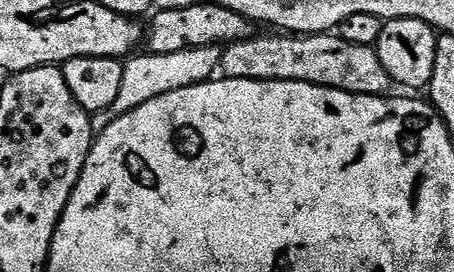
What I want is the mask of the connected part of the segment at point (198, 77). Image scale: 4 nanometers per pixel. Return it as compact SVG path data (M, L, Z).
M214 47L199 48L198 50L178 50L178 54L154 54L153 52L145 51L143 53L144 56L140 55L129 55L123 61L122 86L118 89L118 98L114 98L114 102L106 110L102 110L92 116L93 129L102 129L110 122L114 122L122 114L126 114L130 110L138 110L138 106L146 106L146 102L150 102L150 98L162 98L162 94L170 94L172 90L182 90L186 86L204 84L207 80L213 79L220 68L222 52L219 47Z

